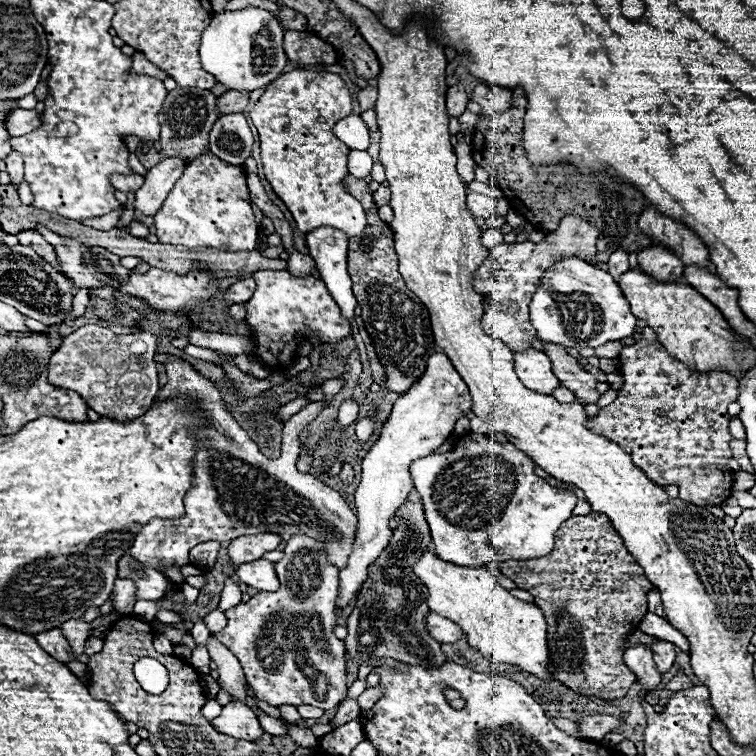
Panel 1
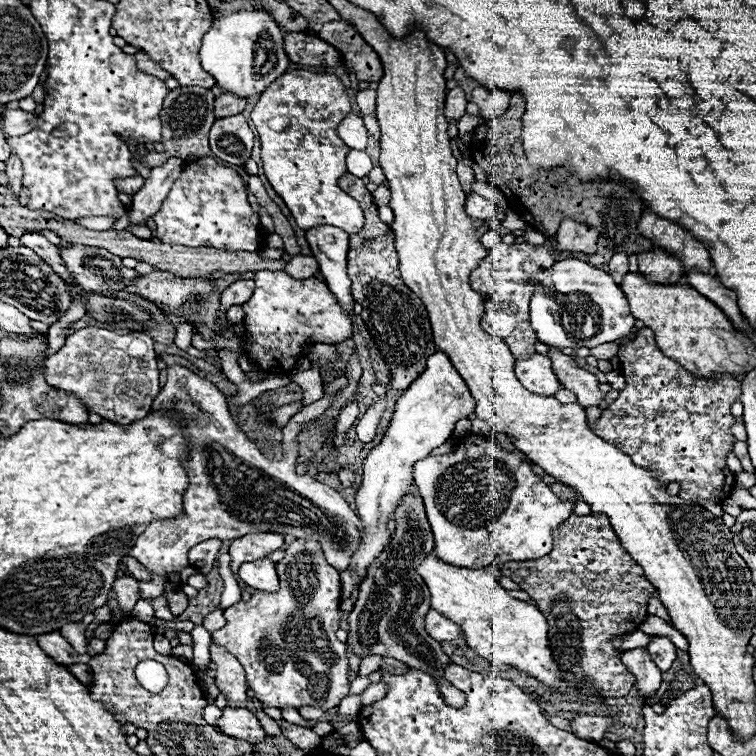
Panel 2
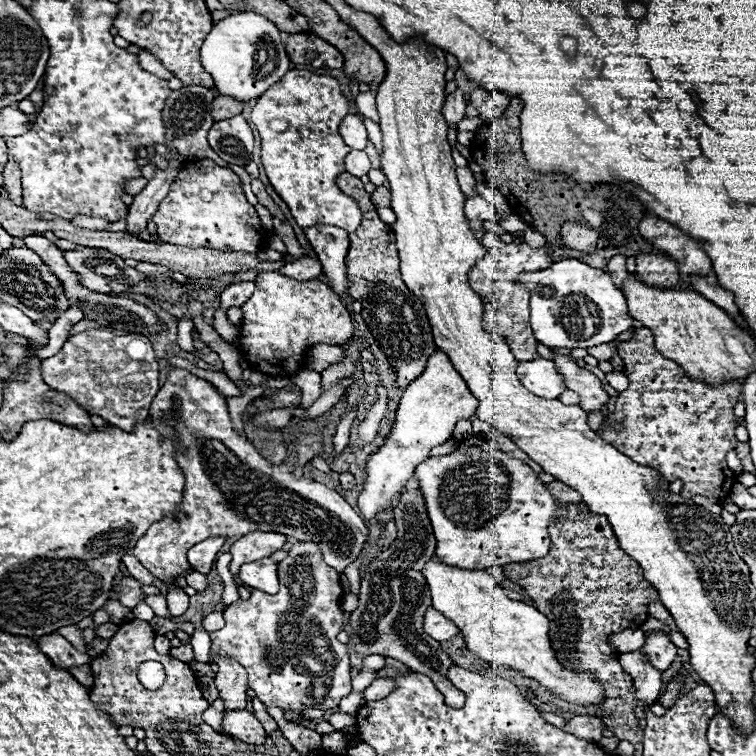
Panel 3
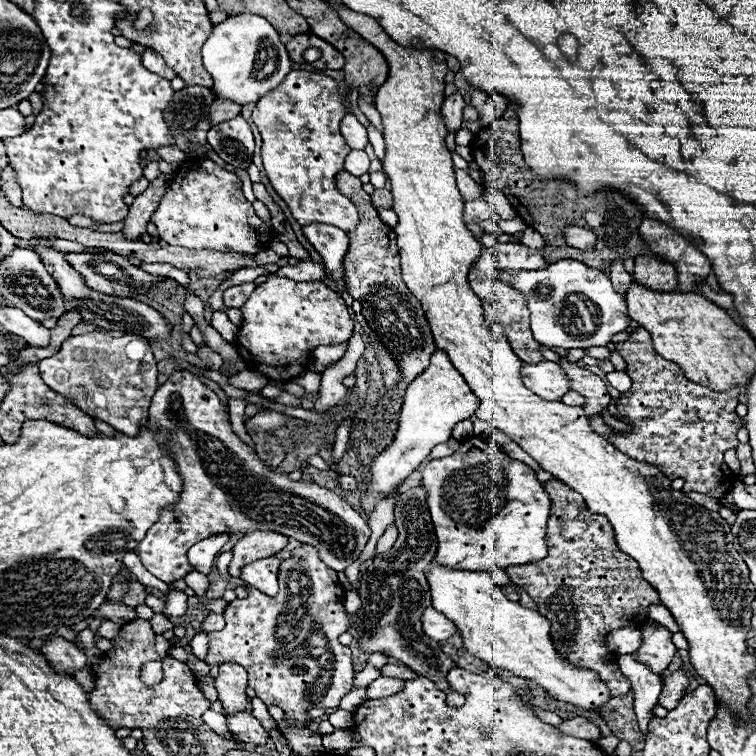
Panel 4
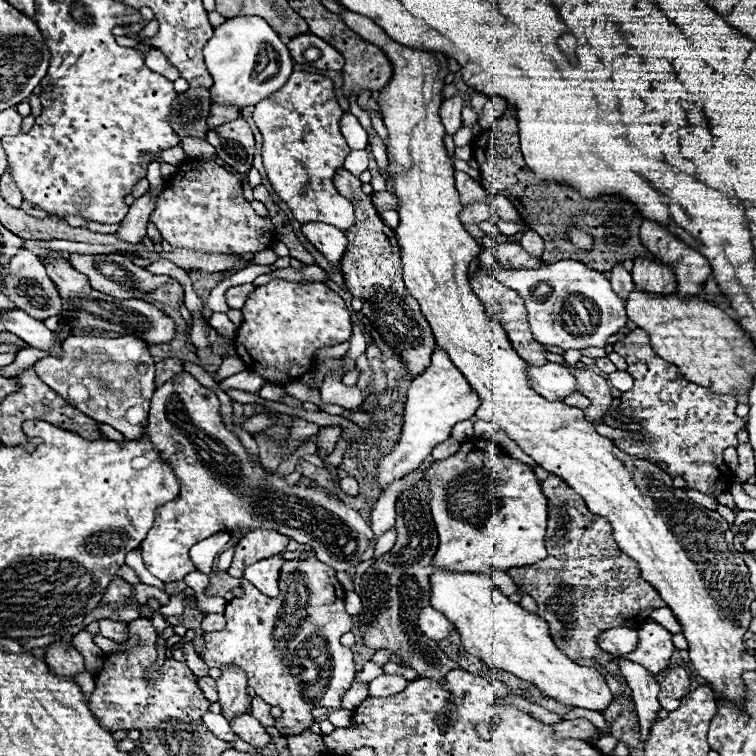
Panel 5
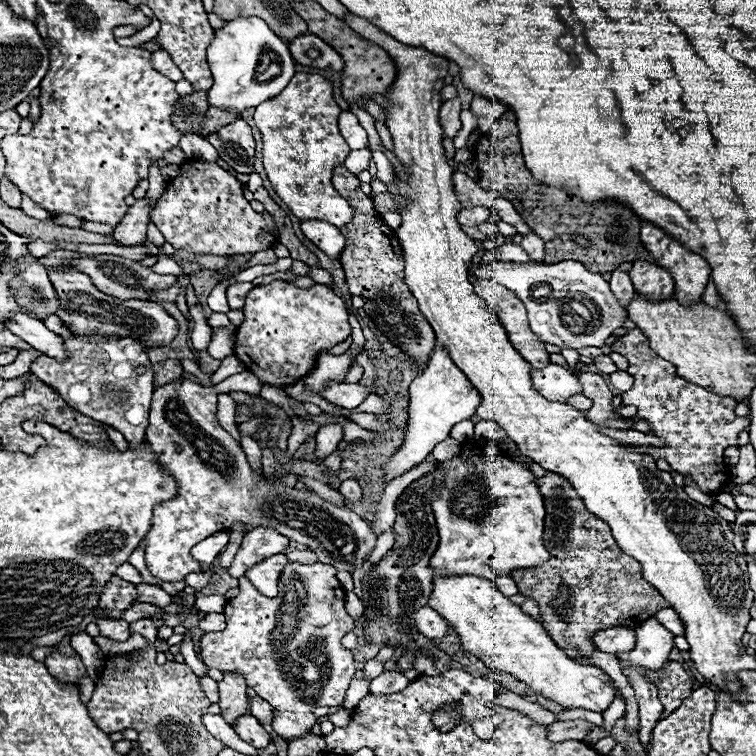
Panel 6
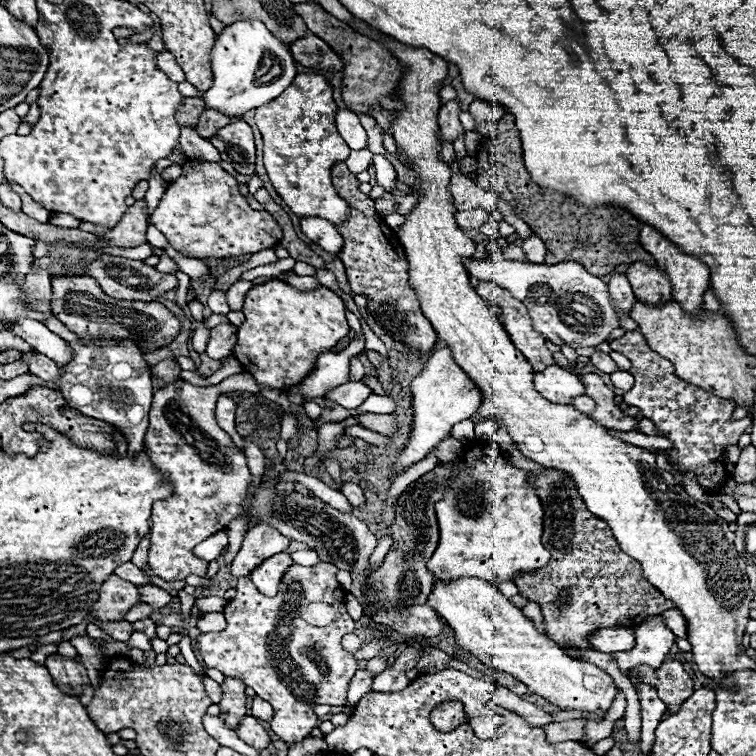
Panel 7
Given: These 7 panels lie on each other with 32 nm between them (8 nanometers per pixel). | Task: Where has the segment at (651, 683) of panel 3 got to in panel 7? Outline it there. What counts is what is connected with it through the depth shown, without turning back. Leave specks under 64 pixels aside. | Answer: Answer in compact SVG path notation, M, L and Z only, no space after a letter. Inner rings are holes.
M638 682L636 684L636 694L640 700L640 710L642 710L642 730L640 730L640 748L644 754L652 752L652 738L656 724L662 720L662 714L666 710L664 702L658 698L654 686Z

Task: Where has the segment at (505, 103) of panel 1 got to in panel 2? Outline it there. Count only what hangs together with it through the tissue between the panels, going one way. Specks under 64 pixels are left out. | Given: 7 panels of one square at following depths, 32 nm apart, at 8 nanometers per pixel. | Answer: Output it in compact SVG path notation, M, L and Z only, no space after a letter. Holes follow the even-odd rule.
M478 86L472 90L470 100L480 106L482 118L496 118L510 106L510 92L488 88L488 86Z

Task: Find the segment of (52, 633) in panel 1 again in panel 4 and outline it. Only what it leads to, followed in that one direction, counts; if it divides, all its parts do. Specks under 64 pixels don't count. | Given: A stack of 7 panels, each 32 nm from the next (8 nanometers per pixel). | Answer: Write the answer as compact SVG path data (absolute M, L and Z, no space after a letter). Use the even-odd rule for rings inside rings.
M50 636L42 646L40 652L50 660L52 668L56 672L68 672L74 674L76 670L86 666L86 656L80 652L72 642L60 638L60 636Z

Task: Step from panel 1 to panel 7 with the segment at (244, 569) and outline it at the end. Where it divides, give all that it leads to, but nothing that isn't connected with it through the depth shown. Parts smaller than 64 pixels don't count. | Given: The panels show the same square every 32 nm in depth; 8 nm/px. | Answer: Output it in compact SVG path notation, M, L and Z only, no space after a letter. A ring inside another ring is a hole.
M282 552L276 554L268 560L264 560L260 566L256 566L248 578L254 582L254 586L264 594L264 596L276 596L278 592L278 584L284 576L284 568L288 568L288 564L292 564L292 558Z

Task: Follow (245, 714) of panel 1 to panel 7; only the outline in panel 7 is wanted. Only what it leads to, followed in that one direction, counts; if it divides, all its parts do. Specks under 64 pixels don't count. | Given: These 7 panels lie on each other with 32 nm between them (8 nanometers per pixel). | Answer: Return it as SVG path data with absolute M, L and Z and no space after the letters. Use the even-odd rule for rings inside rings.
M244 716L236 728L236 734L250 746L262 750L270 744L270 736L268 732L258 724L258 720L254 716Z

